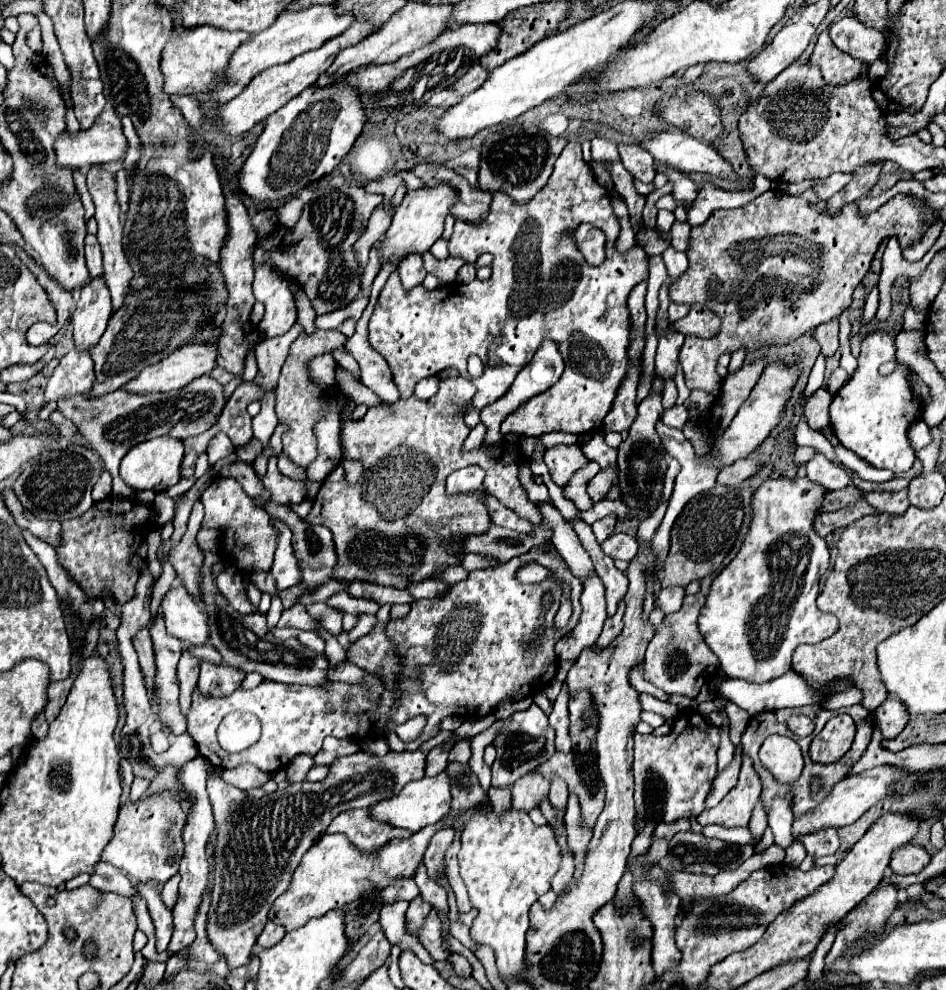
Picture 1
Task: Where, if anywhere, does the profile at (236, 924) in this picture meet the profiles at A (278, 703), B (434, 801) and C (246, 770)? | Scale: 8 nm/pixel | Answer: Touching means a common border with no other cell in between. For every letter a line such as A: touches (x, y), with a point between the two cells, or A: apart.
A: touches (417, 747)
B: touches (396, 794)
C: touches (231, 783)

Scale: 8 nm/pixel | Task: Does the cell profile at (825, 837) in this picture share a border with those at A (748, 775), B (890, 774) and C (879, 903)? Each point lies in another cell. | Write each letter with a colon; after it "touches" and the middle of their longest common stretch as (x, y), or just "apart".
A: apart
B: touches (818, 830)
C: apart

